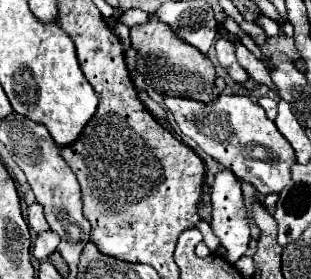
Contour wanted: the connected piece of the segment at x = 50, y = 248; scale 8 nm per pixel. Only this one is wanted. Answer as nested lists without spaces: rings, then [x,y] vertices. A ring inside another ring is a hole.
[[[48,230],[48,232],[44,232],[44,234],[38,234],[38,238],[36,238],[34,246],[32,246],[32,256],[34,256],[38,262],[46,260],[46,258],[56,250],[58,242],[60,242],[60,236],[54,234],[52,230]]]

